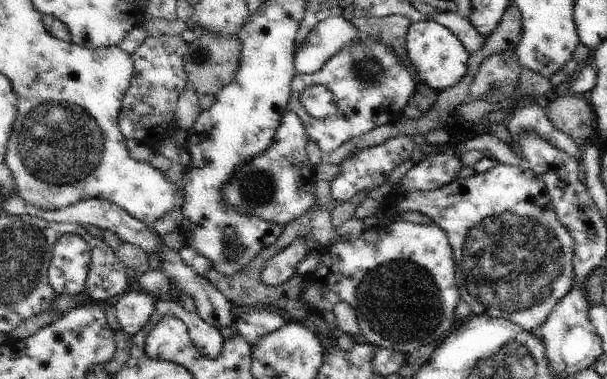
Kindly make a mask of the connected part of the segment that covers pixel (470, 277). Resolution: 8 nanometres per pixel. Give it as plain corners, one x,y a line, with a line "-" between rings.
499,162
486,173
466,172
438,190
403,191
397,185
388,200
395,205
395,219
408,211
418,211
446,231
458,269
455,278
461,300
470,305
476,316
508,319
534,332
574,285
572,237
558,222
546,185
527,166
512,167

